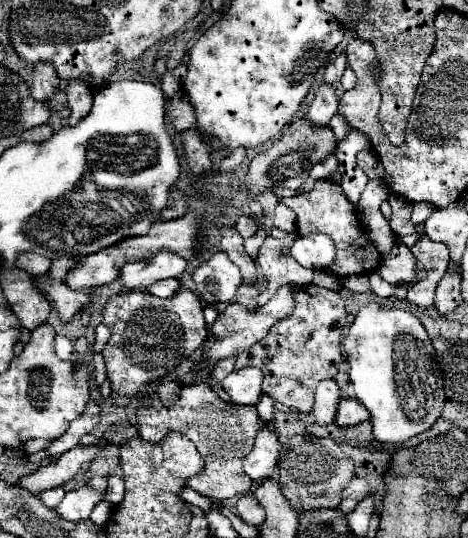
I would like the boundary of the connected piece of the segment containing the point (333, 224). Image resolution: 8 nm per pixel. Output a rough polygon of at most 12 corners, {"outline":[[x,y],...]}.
{"outline":[[333,180],[281,198],[297,234],[327,234],[335,262],[325,272],[371,274],[381,254],[355,206]]}

